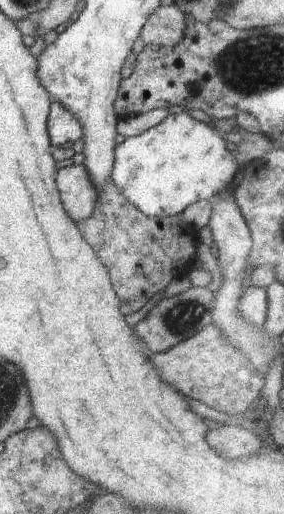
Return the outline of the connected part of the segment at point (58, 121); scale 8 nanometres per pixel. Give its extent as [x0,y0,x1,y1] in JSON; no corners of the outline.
[47,100,82,147]

